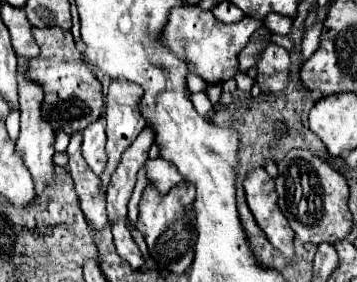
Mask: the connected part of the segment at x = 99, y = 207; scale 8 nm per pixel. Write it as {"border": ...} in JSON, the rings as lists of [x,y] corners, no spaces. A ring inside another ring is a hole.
{"border":[[[81,133],[71,137],[67,155],[69,155],[69,173],[75,183],[75,191],[79,195],[81,211],[91,229],[101,231],[107,225],[105,195],[99,191],[99,177],[87,167],[81,155]]]}

